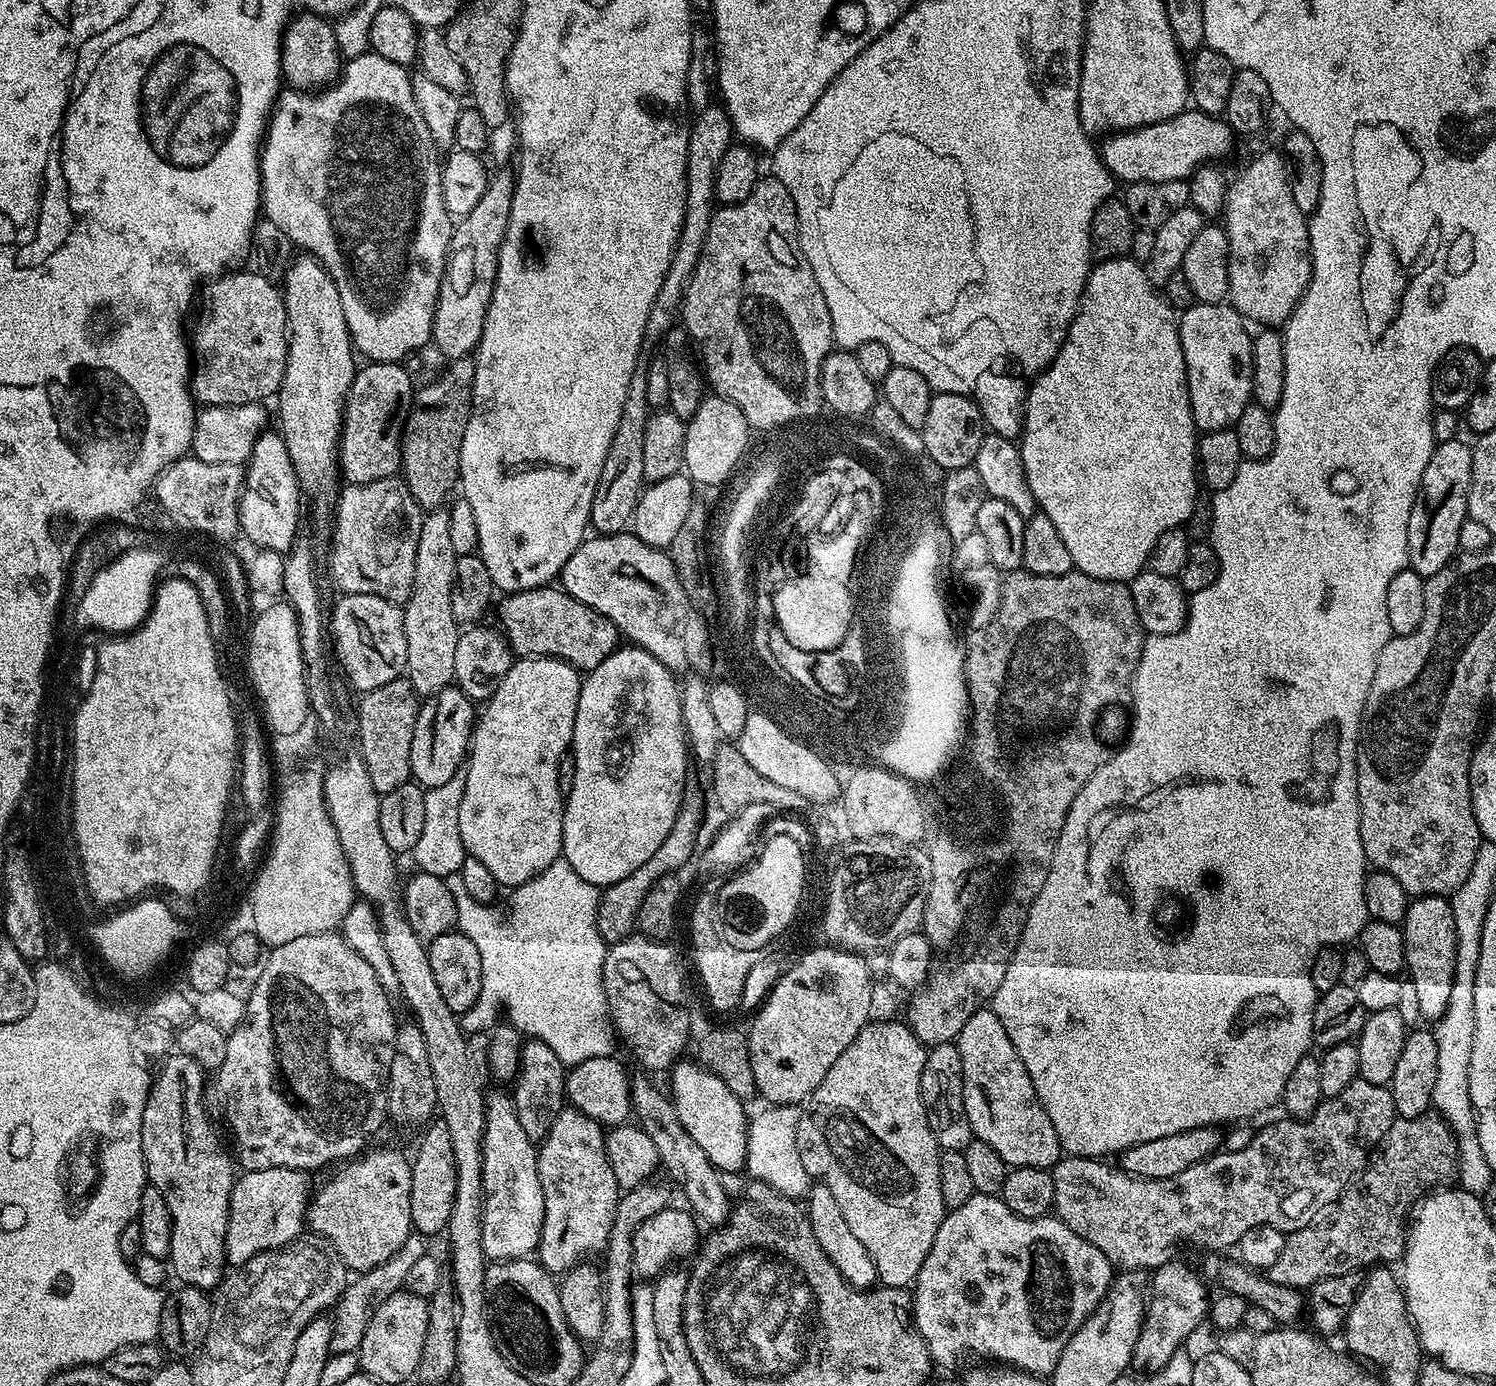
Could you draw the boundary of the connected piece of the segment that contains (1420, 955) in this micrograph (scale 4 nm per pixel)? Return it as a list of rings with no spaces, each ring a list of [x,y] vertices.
[[[1417,896],[1411,901],[1402,925],[1406,946],[1407,975],[1412,975],[1412,988],[1416,991],[1416,1008],[1429,1022],[1442,1018],[1446,1002],[1450,1002],[1450,986],[1454,986],[1456,961],[1456,931],[1452,905],[1442,896]]]

